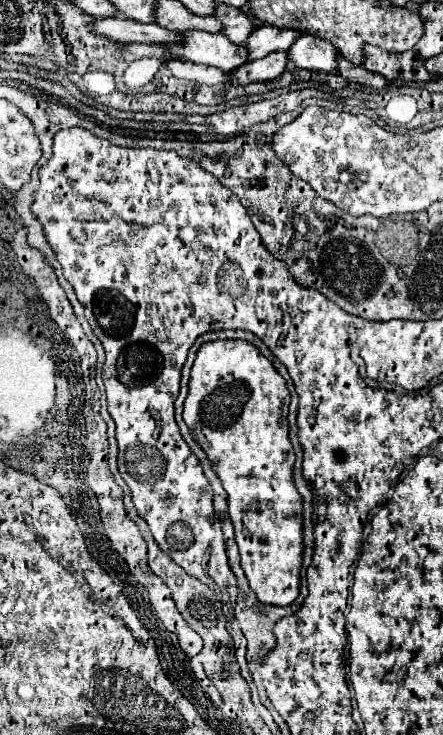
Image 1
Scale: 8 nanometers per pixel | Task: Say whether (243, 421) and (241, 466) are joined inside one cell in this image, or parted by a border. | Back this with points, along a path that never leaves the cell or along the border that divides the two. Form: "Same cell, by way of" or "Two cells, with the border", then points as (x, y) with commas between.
Same cell, by way of (255, 444)

